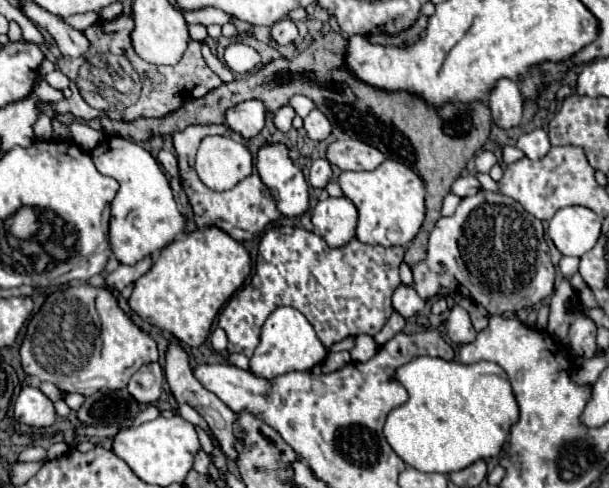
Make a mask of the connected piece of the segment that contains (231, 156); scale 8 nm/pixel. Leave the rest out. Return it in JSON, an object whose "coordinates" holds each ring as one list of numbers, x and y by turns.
{"coordinates":[[205,137,199,147,195,171,207,187,225,191,251,175,253,157,247,147,233,137]]}

